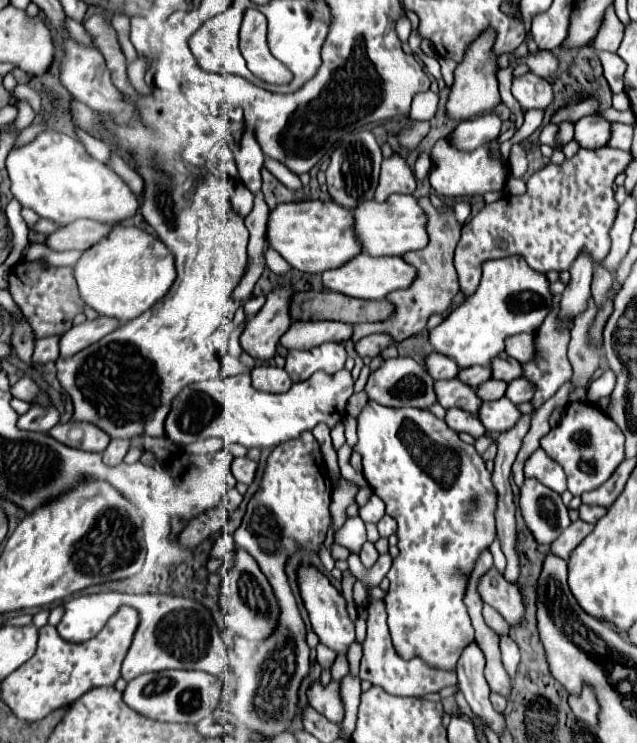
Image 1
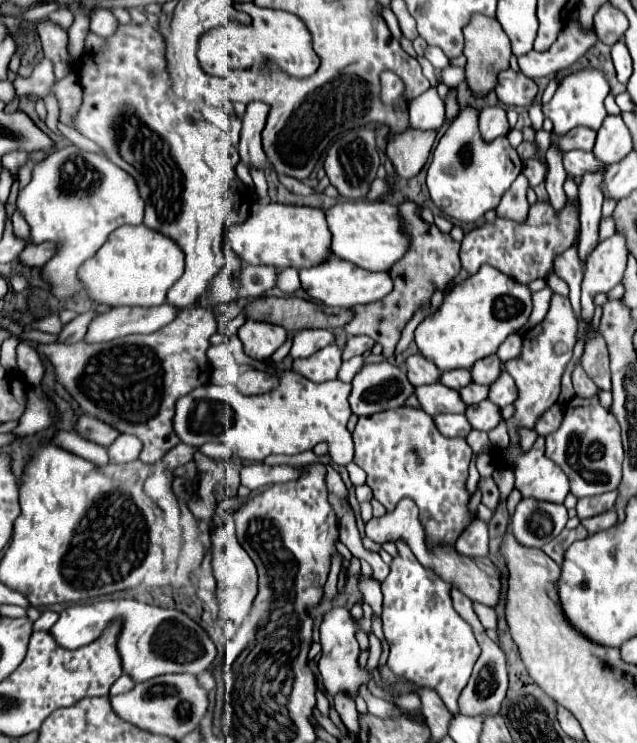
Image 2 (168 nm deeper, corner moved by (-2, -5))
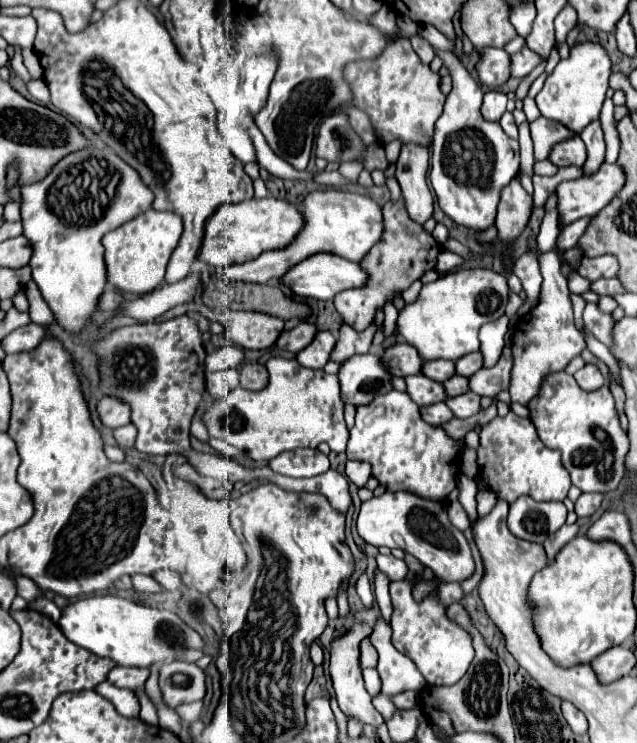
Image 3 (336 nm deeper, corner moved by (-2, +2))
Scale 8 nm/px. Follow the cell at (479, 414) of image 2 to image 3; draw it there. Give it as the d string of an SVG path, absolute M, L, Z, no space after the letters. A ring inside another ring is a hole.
M465 392L461 396L449 398L447 406L455 414L455 418L469 418L469 416L475 416L481 412L481 398L475 392Z

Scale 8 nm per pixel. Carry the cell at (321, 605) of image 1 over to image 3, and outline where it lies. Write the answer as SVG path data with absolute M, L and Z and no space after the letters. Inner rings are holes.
M358 622L345 634L335 636L331 640L331 646L329 646L329 654L331 654L331 662L329 662L329 674L331 674L331 680L333 680L333 690L335 690L335 696L337 696L337 702L339 702L339 708L347 714L347 716L355 716L359 718L361 722L365 724L371 724L371 726L381 726L383 724L383 716L373 708L371 704L371 696L369 692L365 690L363 686L363 676L361 676L361 662L359 662L359 642L363 638L369 638L371 632L366 631L368 625L363 622Z

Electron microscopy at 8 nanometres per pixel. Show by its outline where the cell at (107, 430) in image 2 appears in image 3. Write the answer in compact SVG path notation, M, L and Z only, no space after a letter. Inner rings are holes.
M109 396L101 398L97 402L97 414L99 414L99 420L103 422L103 426L107 426L111 430L129 424L129 408L127 408L127 404L123 404L121 400L109 398Z

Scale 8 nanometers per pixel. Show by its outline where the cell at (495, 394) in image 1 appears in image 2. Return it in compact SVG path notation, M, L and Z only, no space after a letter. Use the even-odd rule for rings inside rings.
M471 385L471 387L463 387L463 391L459 391L461 399L471 405L471 403L479 403L483 399L487 399L487 393L489 393L489 387L483 387L483 385Z

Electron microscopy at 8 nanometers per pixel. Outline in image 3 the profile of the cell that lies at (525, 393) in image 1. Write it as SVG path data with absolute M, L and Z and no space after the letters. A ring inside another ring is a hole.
M505 346L499 362L491 368L481 368L475 376L471 376L471 390L479 396L491 396L495 398L499 392L507 390L511 384L511 368L513 368L513 356L511 348Z

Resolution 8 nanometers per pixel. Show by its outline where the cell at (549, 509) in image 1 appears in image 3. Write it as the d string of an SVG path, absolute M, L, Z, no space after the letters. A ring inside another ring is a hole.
M521 496L511 504L507 524L517 538L541 544L565 524L565 518L563 502L537 502L531 496Z

